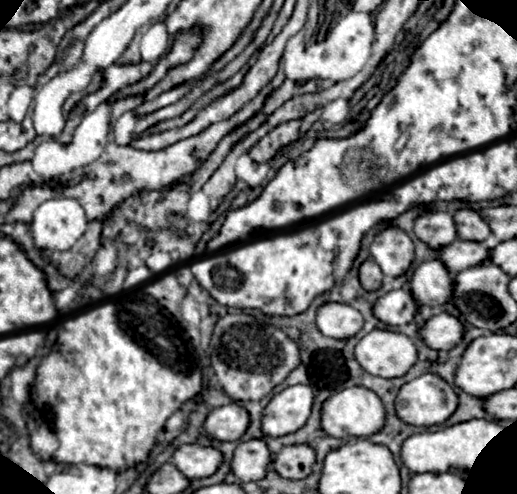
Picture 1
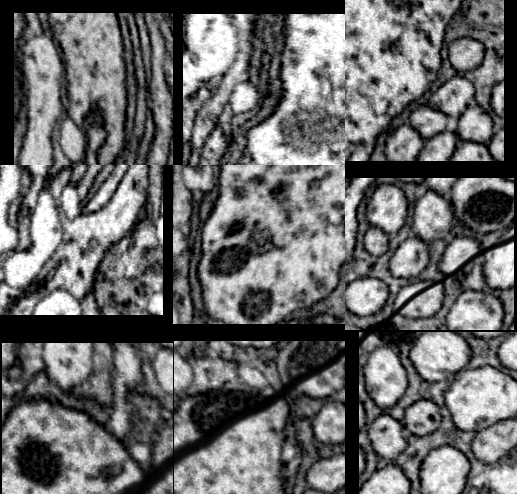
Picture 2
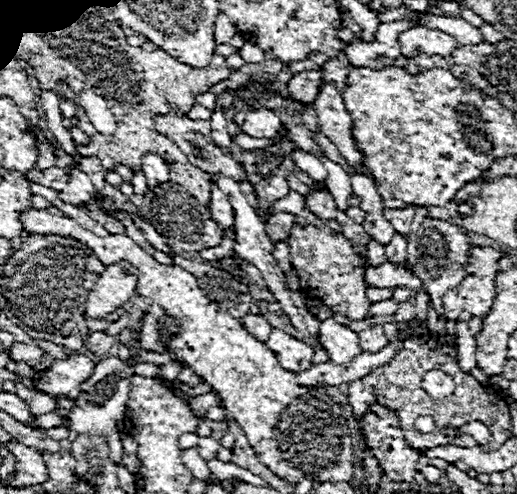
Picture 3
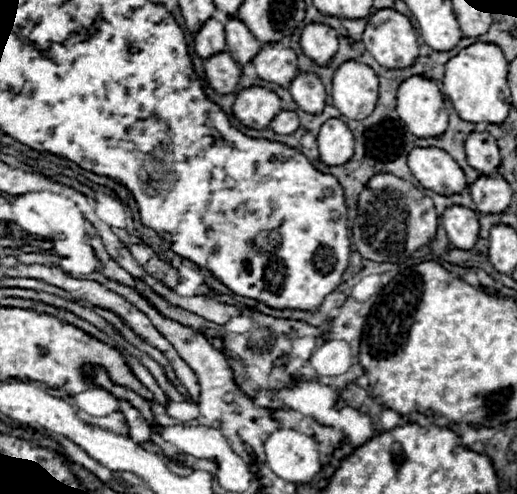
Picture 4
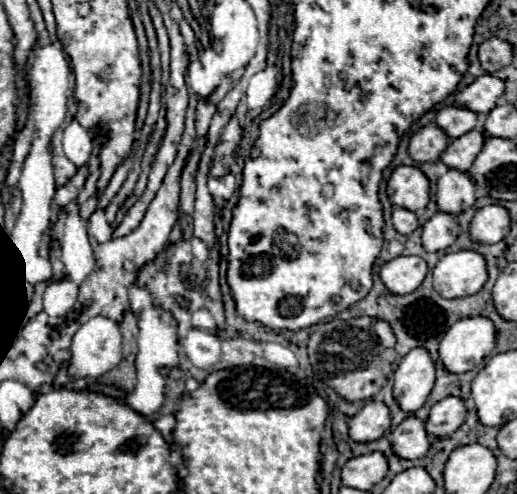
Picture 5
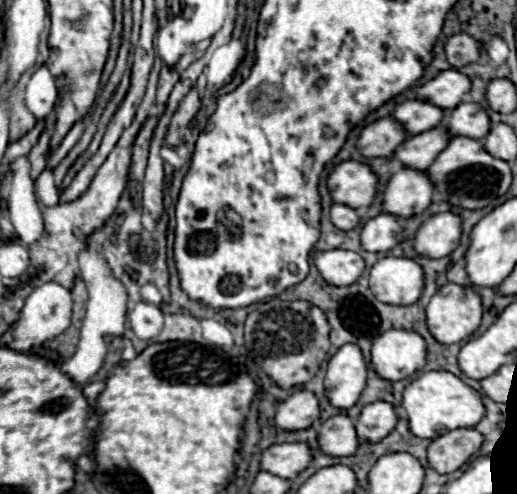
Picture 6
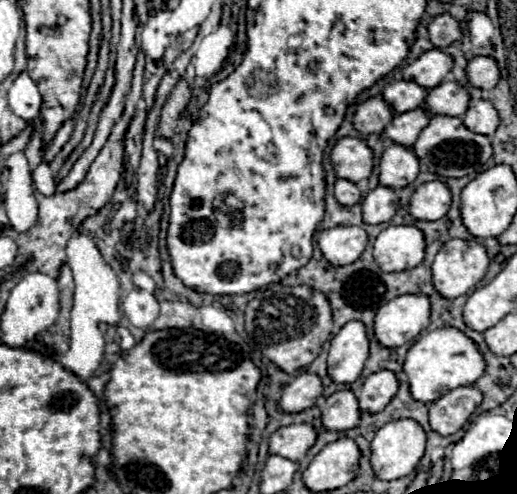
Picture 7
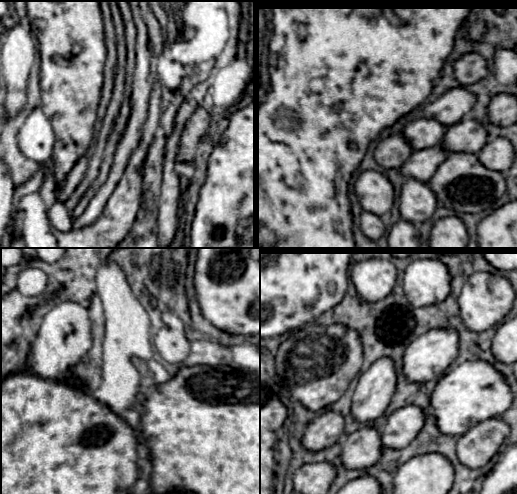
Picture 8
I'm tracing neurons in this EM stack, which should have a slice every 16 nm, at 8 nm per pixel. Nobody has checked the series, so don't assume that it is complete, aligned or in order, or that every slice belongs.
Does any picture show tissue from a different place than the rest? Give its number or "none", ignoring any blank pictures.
3

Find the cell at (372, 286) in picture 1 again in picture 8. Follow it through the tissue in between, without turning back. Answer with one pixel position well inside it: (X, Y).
(372, 228)

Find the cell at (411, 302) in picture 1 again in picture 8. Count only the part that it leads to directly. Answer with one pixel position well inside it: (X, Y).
(404, 239)

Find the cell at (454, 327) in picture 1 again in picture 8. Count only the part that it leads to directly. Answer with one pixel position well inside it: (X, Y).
(448, 237)

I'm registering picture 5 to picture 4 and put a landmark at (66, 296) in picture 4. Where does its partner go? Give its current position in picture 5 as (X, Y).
(164, 78)

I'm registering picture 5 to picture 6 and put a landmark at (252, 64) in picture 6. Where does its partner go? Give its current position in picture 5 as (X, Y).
(291, 87)

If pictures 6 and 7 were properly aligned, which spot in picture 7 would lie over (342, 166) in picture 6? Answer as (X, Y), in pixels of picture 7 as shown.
(343, 142)

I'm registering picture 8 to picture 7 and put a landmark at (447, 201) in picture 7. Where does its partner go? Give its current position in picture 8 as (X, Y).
(465, 235)

